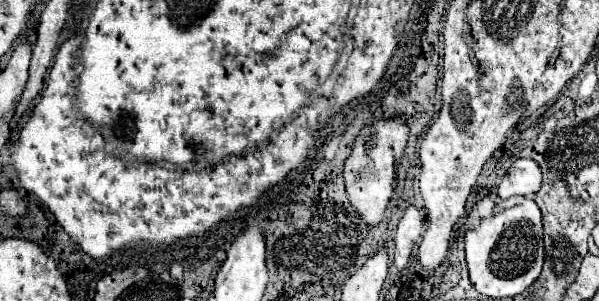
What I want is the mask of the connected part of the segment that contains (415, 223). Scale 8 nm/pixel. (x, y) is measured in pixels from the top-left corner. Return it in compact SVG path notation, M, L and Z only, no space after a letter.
M408 206L394 238L394 266L402 270L408 264L408 258L412 254L412 248L420 240L424 232L424 218L416 206Z

